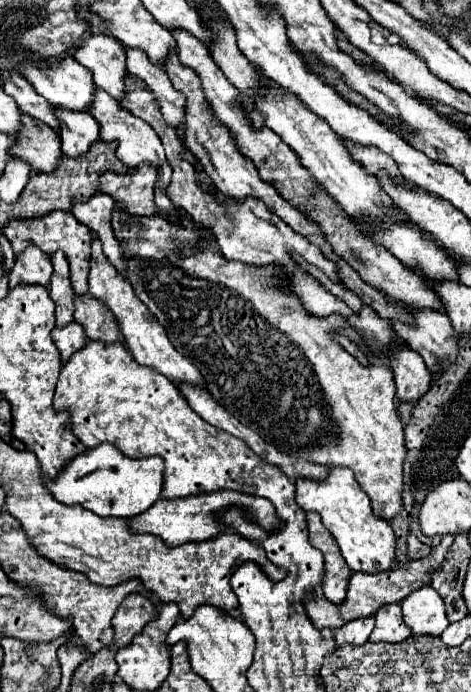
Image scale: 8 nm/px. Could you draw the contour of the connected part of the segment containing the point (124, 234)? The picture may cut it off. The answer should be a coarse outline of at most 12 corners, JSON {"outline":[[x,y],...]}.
{"outline":[[128,215],[128,281],[210,395],[290,457],[402,513],[404,427],[278,293],[194,223]]}

